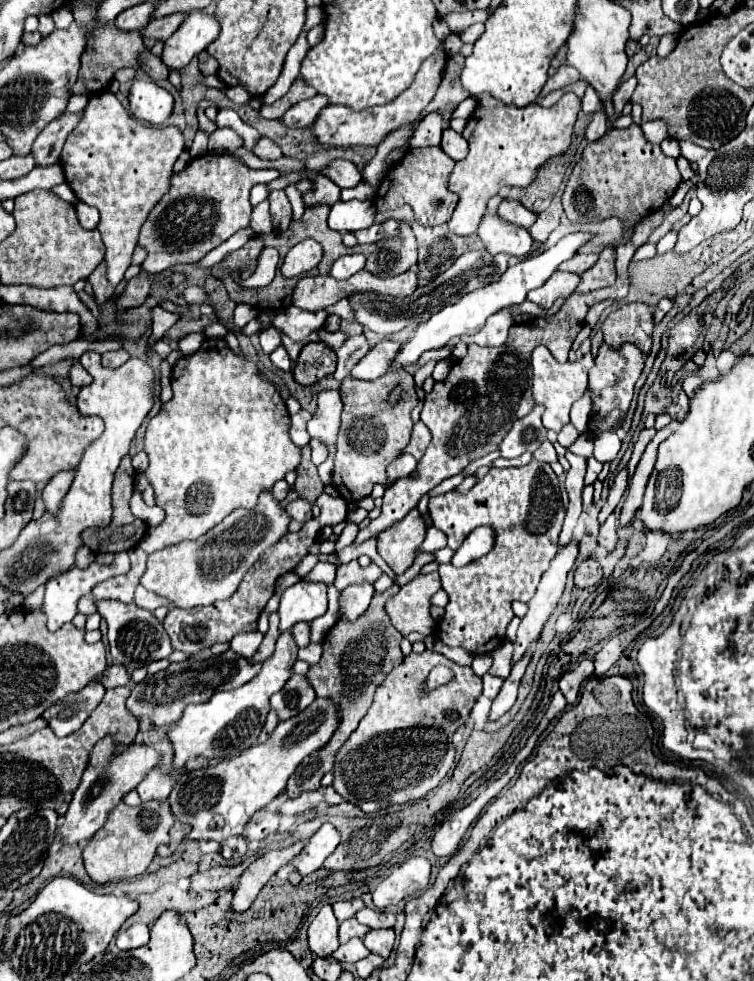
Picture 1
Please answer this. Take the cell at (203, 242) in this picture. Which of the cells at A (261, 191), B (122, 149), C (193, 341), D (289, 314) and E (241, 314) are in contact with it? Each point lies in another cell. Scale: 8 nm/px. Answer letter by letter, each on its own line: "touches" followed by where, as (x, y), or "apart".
A: touches (252, 188)
B: touches (153, 207)
C: apart
D: apart
E: apart

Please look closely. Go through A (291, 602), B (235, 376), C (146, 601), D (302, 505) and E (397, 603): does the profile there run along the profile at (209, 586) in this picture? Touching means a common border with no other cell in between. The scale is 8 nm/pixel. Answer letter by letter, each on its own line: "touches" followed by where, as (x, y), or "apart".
A: apart
B: touches (215, 525)
C: touches (156, 594)
D: touches (290, 519)
E: apart

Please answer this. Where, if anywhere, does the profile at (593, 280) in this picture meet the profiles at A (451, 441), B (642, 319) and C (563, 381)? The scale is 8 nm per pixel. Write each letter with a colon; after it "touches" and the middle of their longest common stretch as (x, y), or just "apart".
A: touches (606, 286)
B: apart
C: apart

